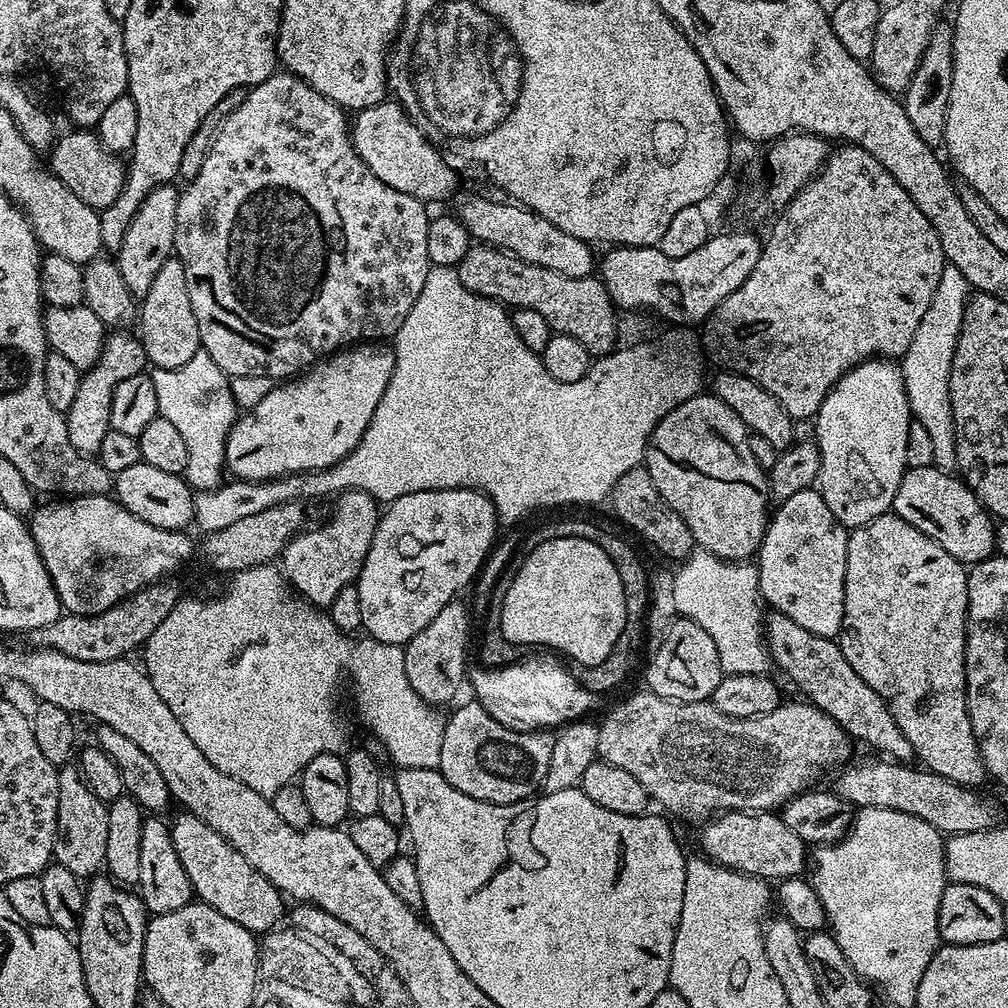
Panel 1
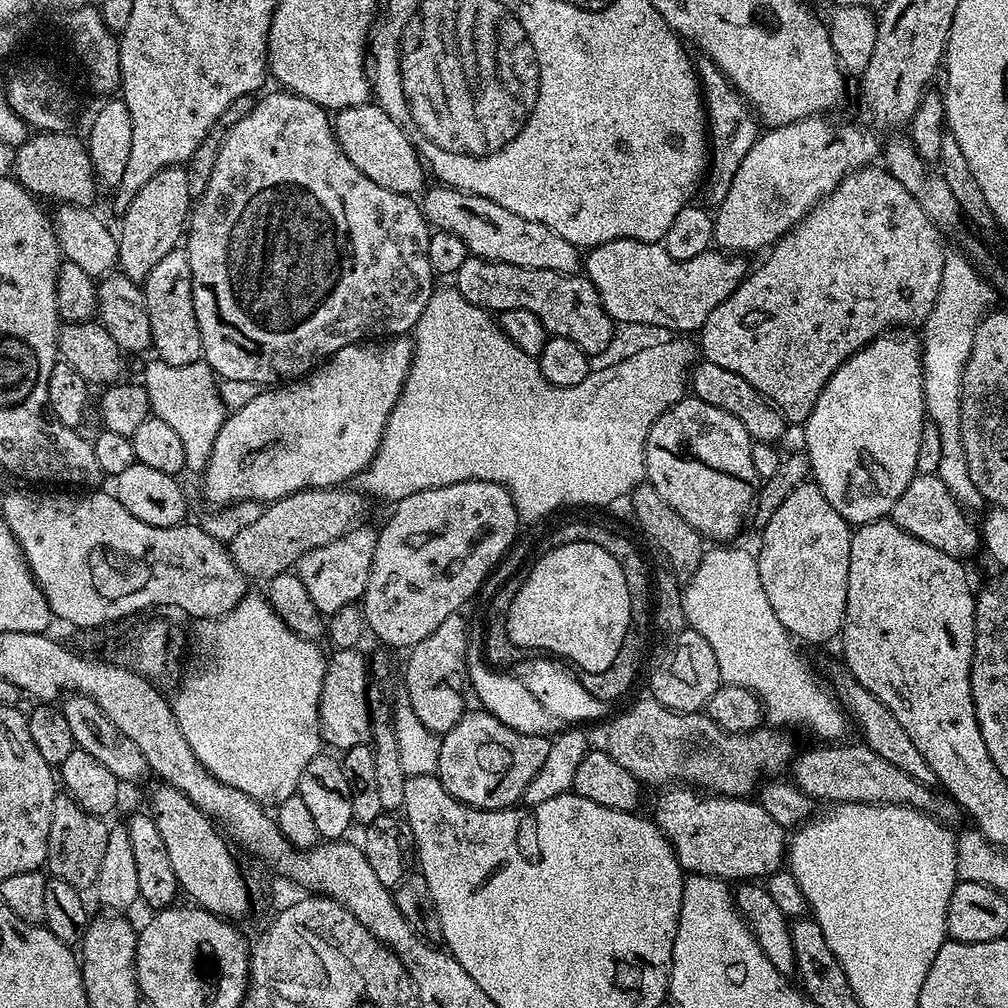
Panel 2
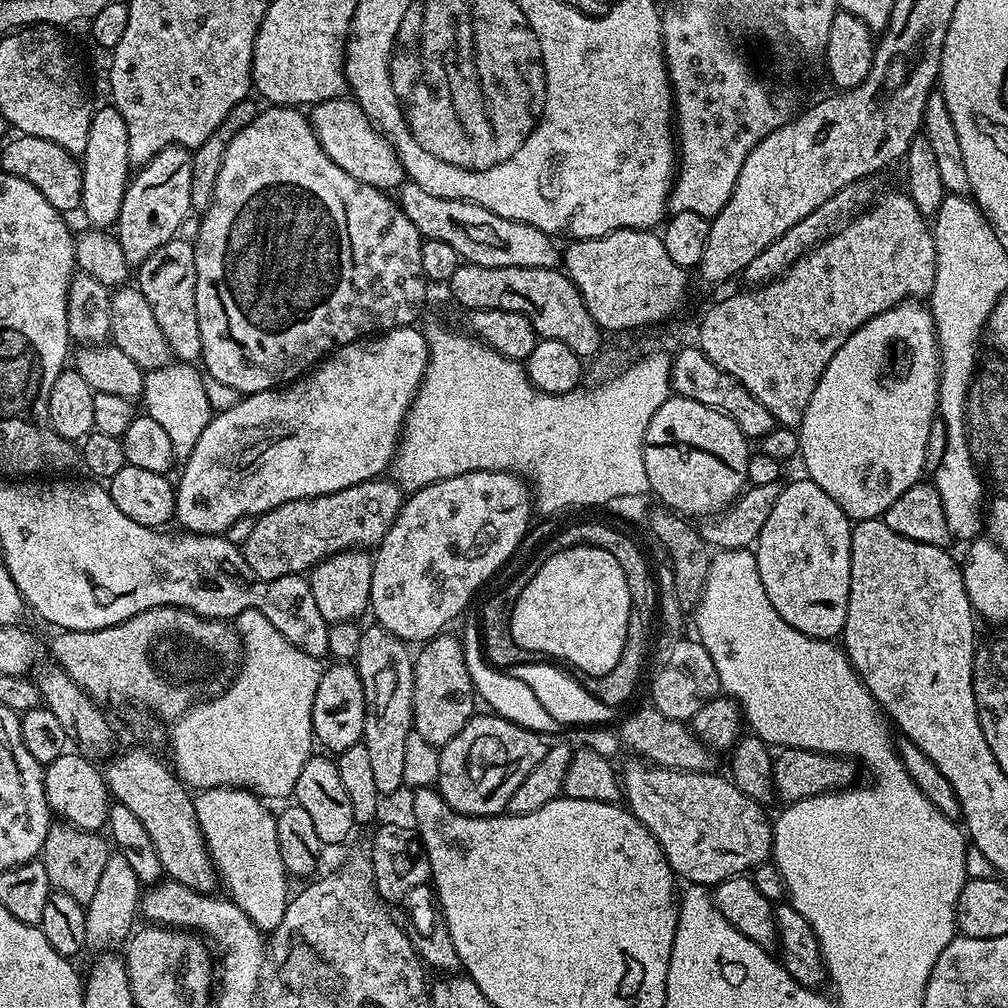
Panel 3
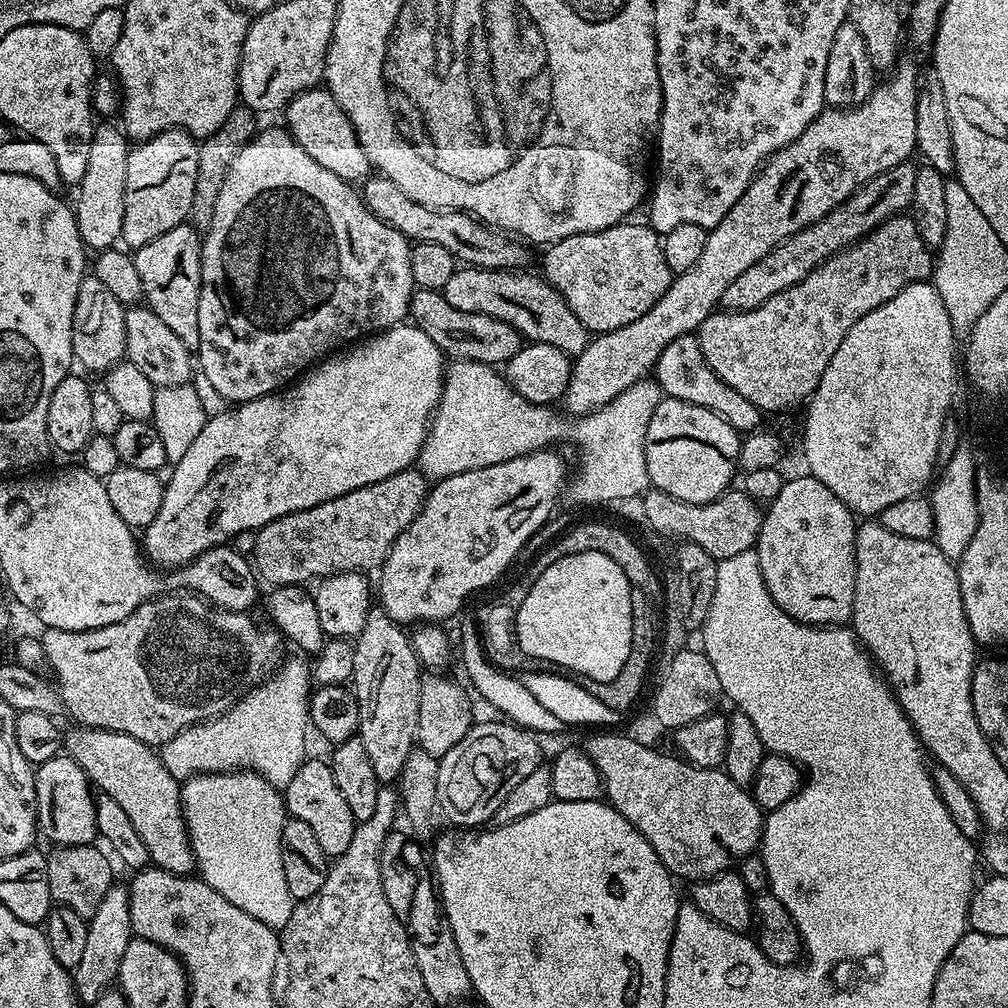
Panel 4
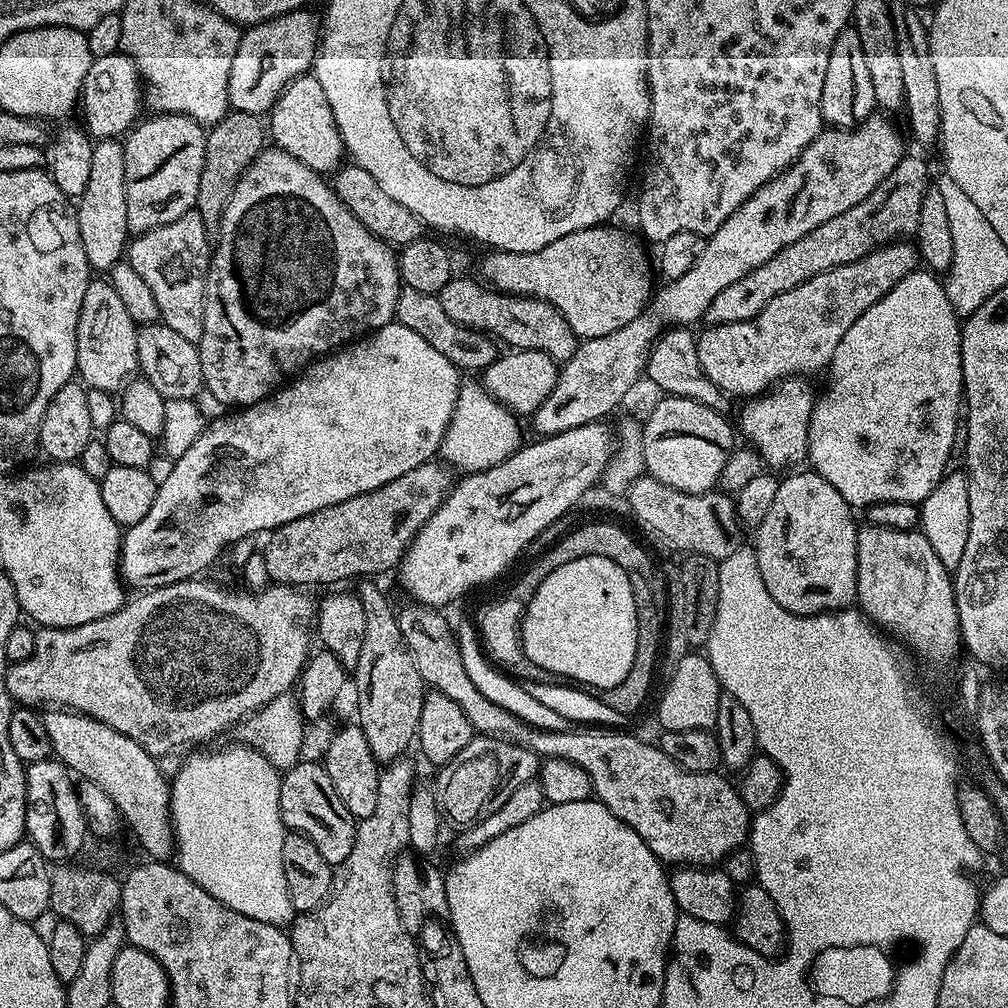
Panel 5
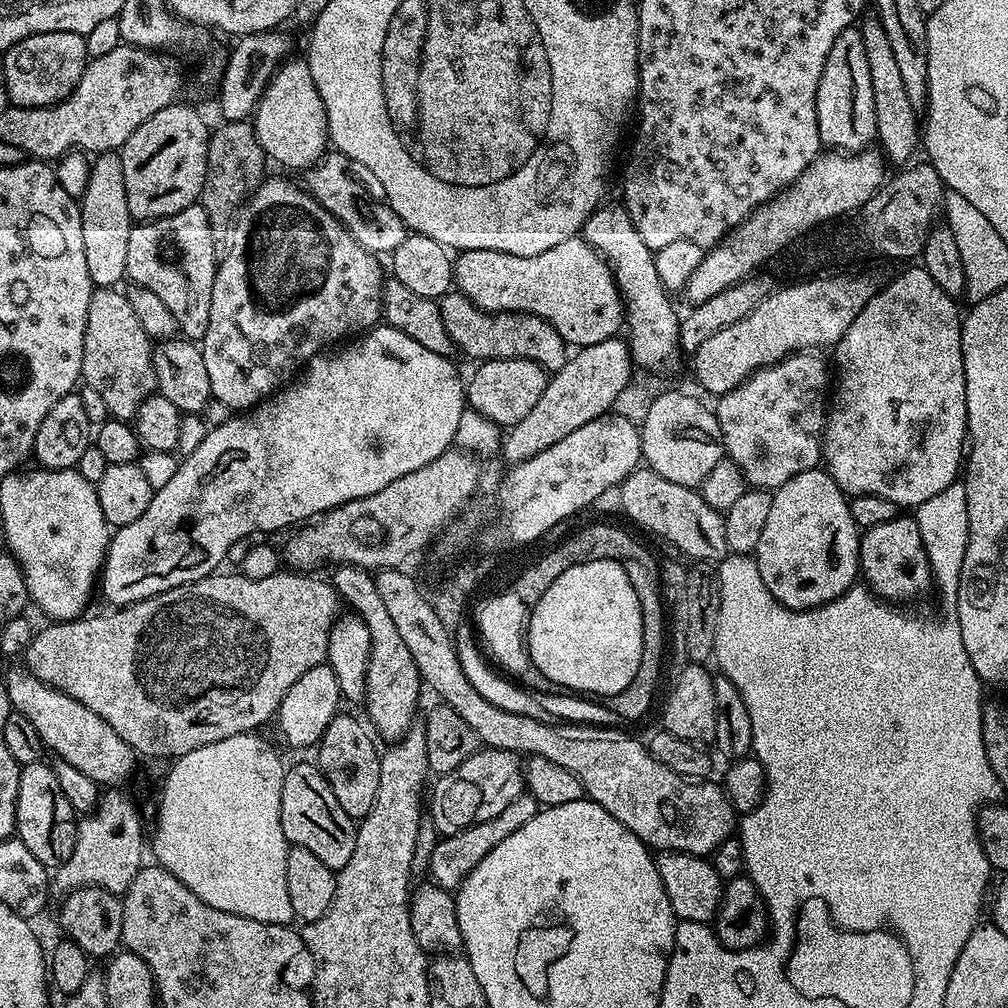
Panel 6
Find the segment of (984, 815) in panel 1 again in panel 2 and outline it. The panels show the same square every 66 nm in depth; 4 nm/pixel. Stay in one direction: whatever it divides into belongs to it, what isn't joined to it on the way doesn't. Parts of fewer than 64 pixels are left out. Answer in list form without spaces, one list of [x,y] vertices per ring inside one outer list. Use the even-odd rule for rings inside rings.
[[[857,742],[857,744],[848,744],[845,748],[836,748],[840,746],[820,747],[824,748],[810,748],[801,756],[799,753],[790,765],[791,783],[800,788],[806,795],[811,796],[813,801],[832,800],[831,802],[836,804],[903,804],[910,808],[917,808],[928,816],[935,816],[940,823],[949,826],[956,826],[960,816],[962,820],[962,809],[951,796],[935,787],[910,778],[910,774],[906,774],[906,770],[898,770],[898,766],[886,762],[886,758],[882,758],[867,744]]]

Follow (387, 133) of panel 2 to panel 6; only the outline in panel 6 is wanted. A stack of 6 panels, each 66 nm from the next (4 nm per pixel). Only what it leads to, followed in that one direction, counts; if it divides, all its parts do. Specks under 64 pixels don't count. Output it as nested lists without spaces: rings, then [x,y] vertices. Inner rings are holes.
[[[285,59],[265,86],[256,104],[254,127],[269,161],[277,160],[284,168],[307,170],[320,163],[330,144],[326,108],[314,86],[307,59],[292,59]]]

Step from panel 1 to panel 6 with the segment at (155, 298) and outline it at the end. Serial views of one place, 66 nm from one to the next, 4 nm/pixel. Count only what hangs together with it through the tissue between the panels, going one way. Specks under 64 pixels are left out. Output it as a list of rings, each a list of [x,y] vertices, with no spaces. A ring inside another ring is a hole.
[[[198,202],[166,218],[137,223],[126,249],[126,276],[137,288],[158,294],[162,306],[174,314],[177,329],[193,342],[203,341],[210,326],[210,302],[218,263],[217,237],[206,210]]]

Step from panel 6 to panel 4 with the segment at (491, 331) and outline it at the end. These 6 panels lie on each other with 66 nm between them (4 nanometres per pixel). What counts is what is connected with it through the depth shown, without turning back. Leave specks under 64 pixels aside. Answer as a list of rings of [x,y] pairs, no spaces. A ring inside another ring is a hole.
[[[460,266],[454,274],[450,274],[450,282],[446,282],[442,291],[446,302],[450,302],[454,310],[488,314],[502,322],[510,322],[510,326],[519,330],[525,341],[558,346],[558,350],[573,358],[579,356],[580,351],[588,345],[588,328],[578,322],[578,314],[570,310],[562,294],[543,275],[531,276],[528,270]]]

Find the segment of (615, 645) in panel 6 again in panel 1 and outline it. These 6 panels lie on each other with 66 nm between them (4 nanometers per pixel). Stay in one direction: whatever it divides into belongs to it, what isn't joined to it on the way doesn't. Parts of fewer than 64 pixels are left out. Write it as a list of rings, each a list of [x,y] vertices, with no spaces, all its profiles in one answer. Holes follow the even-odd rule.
[[[558,537],[549,541],[540,543],[540,551],[528,560],[524,570],[520,572],[519,580],[513,584],[513,588],[508,594],[507,604],[504,608],[504,630],[512,640],[522,640],[524,643],[542,643],[559,645],[562,657],[570,658],[572,662],[582,664],[586,667],[592,667],[595,664],[606,662],[606,658],[610,658],[610,654],[614,650],[614,646],[618,642],[618,638],[622,634],[622,630],[626,626],[626,599],[622,592],[622,578],[615,570],[614,563],[606,556],[605,551],[601,547],[596,546],[594,542],[587,541],[586,538],[578,537]]]

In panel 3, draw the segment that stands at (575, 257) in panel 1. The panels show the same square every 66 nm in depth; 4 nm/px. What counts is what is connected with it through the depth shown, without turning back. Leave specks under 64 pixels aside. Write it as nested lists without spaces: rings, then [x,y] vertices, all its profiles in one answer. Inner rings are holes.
[[[411,182],[400,185],[398,203],[424,240],[446,242],[446,246],[451,246],[460,255],[461,261],[478,266],[557,267],[558,248],[556,252],[557,241],[553,237],[529,224],[502,218],[486,210],[486,206],[478,206],[469,200],[438,198]]]

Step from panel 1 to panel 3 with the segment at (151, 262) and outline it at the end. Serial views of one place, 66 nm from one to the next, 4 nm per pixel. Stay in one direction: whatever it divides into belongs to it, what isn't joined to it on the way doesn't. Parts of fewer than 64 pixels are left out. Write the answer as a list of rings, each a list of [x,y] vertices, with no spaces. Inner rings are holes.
[[[179,146],[163,148],[149,164],[128,181],[128,189],[122,198],[122,210],[114,225],[114,235],[126,254],[130,266],[139,266],[166,242],[170,242],[192,212],[190,202],[190,178],[192,177],[192,152]]]

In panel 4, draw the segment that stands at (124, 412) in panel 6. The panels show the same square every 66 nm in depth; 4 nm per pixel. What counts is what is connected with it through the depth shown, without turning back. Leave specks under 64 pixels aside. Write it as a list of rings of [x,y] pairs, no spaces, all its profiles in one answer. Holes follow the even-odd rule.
[[[94,274],[85,275],[83,282],[78,286],[78,302],[74,306],[74,326],[72,327],[72,354],[75,363],[81,364],[85,368],[85,370],[83,369],[85,373],[97,372],[97,374],[103,374],[125,359],[125,311],[125,305],[121,304],[118,298],[114,298],[114,294],[110,294],[110,290],[106,290],[106,286],[99,278]]]

